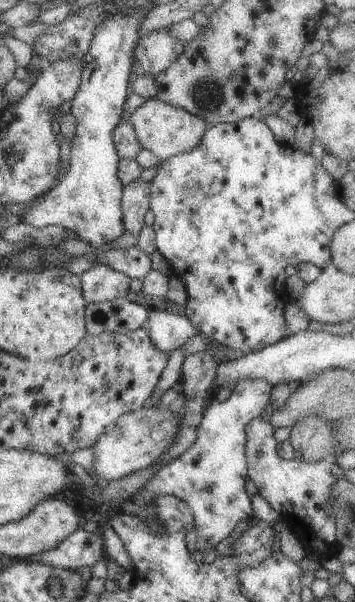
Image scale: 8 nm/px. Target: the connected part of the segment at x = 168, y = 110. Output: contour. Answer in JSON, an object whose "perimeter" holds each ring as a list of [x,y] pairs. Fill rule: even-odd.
{"perimeter":[[[155,98],[145,99],[144,104],[131,112],[127,121],[134,128],[136,140],[141,148],[154,154],[160,161],[176,154],[190,152],[207,129],[202,118]]]}

